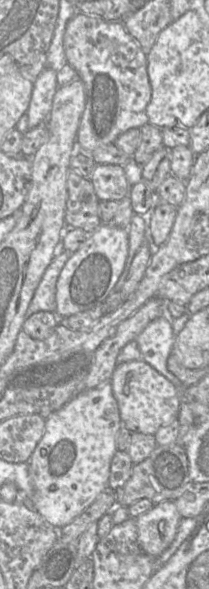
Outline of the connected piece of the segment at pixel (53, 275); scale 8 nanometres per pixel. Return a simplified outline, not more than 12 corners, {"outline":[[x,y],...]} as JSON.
{"outline":[[59,249],[38,284],[26,316],[56,311],[56,283],[71,252]]}

